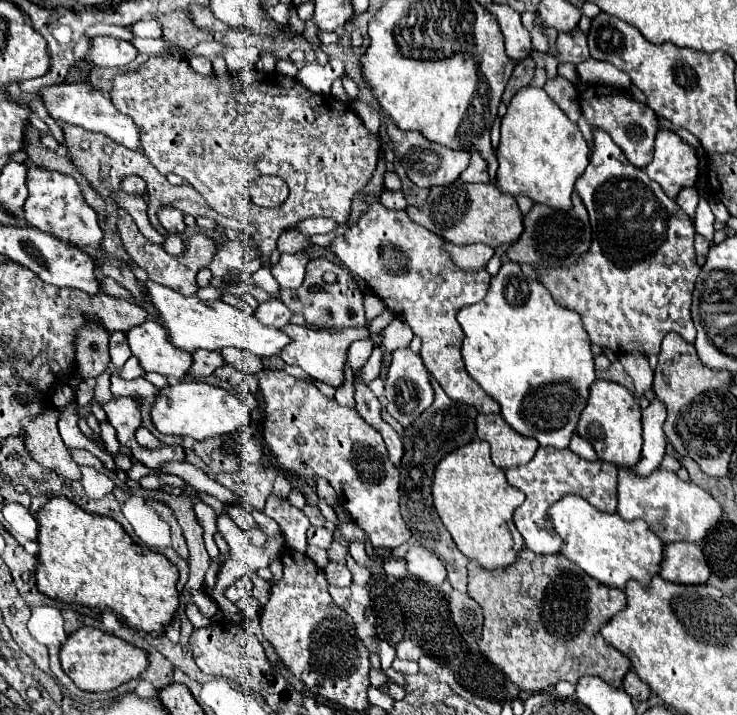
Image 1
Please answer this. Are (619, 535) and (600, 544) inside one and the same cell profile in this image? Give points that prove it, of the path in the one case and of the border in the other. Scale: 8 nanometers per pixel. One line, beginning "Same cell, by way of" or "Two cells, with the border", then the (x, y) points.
Same cell, by way of (607, 530)

